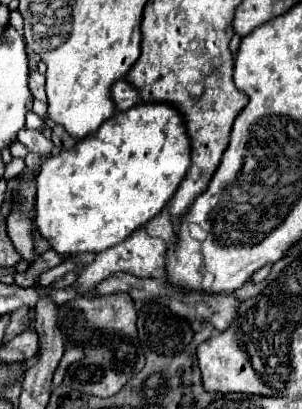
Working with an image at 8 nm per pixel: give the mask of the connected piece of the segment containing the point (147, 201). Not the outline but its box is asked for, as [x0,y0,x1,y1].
[36,102,190,256]

